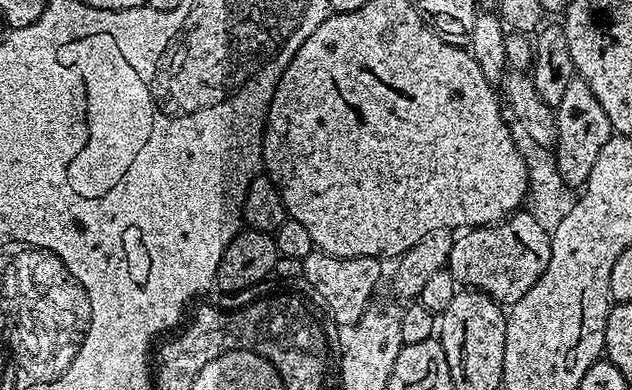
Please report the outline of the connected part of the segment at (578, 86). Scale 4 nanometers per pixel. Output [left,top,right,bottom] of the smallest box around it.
[554,78,614,186]

